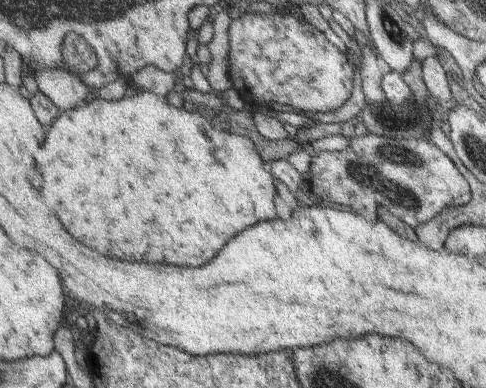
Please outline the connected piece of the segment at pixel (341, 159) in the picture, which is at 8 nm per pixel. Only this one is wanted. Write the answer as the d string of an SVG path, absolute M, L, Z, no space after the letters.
M372 133L353 137L350 145L341 152L314 154L311 169L304 176L302 191L311 198L310 203L314 205L325 206L325 202L327 204L335 202L335 204L341 204L342 208L357 212L359 216L365 216L365 220L378 220L377 211L381 206L412 229L419 224L436 219L437 214L444 211L446 207L461 207L469 203L470 196L468 184L463 176L431 141L383 138Z

